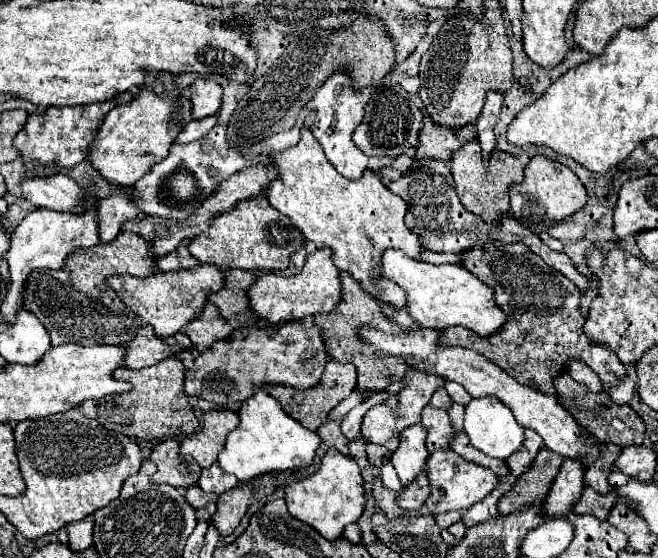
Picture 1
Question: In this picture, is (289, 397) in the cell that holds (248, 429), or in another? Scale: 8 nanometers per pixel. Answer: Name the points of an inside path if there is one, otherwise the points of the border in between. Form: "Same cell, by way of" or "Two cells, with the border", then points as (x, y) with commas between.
Two cells, with the border (264, 387), (273, 398), (276, 398), (281, 403), (283, 410), (291, 418), (294, 418), (307, 428)

